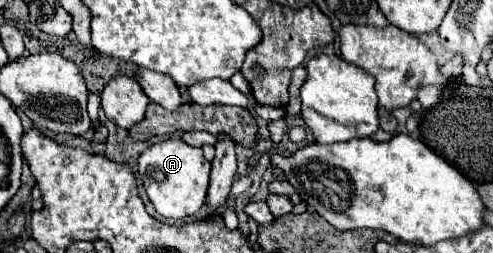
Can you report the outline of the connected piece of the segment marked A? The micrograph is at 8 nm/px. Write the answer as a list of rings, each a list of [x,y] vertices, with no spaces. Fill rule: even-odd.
[[[170,138],[144,150],[138,160],[138,172],[150,202],[164,218],[182,220],[186,216],[192,216],[202,208],[206,200],[210,162],[202,156],[200,148],[188,146],[180,138]]]

